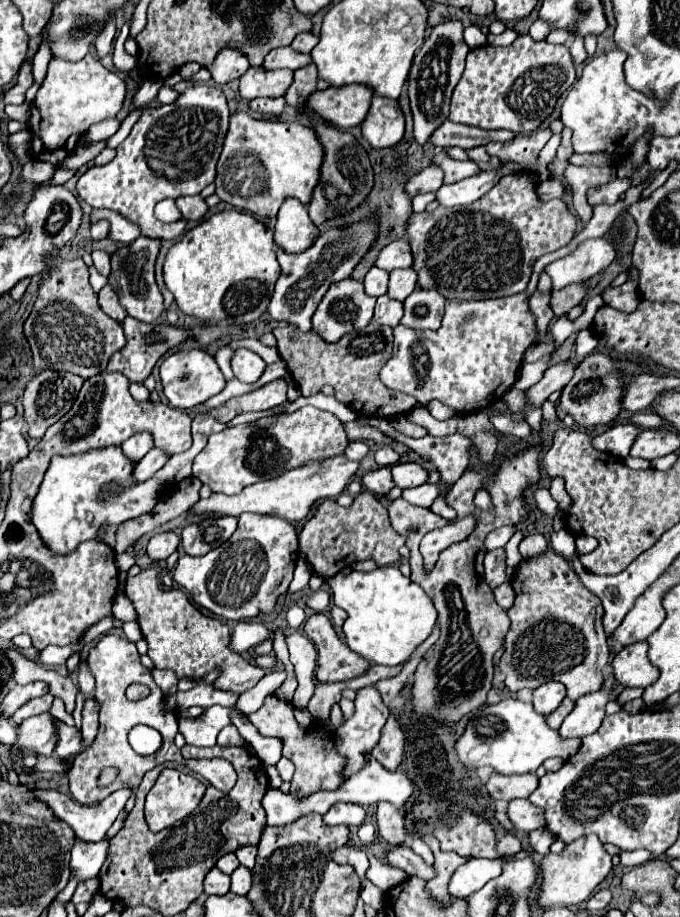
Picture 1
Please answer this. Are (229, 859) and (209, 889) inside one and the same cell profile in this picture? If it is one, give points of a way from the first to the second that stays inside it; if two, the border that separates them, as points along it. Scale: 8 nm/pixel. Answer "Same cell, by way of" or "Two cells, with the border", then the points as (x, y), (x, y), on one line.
Two cells, with the border (216, 866), (218, 869), (220, 869), (220, 871), (222, 871), (222, 873), (225, 873), (226, 875), (230, 876)

